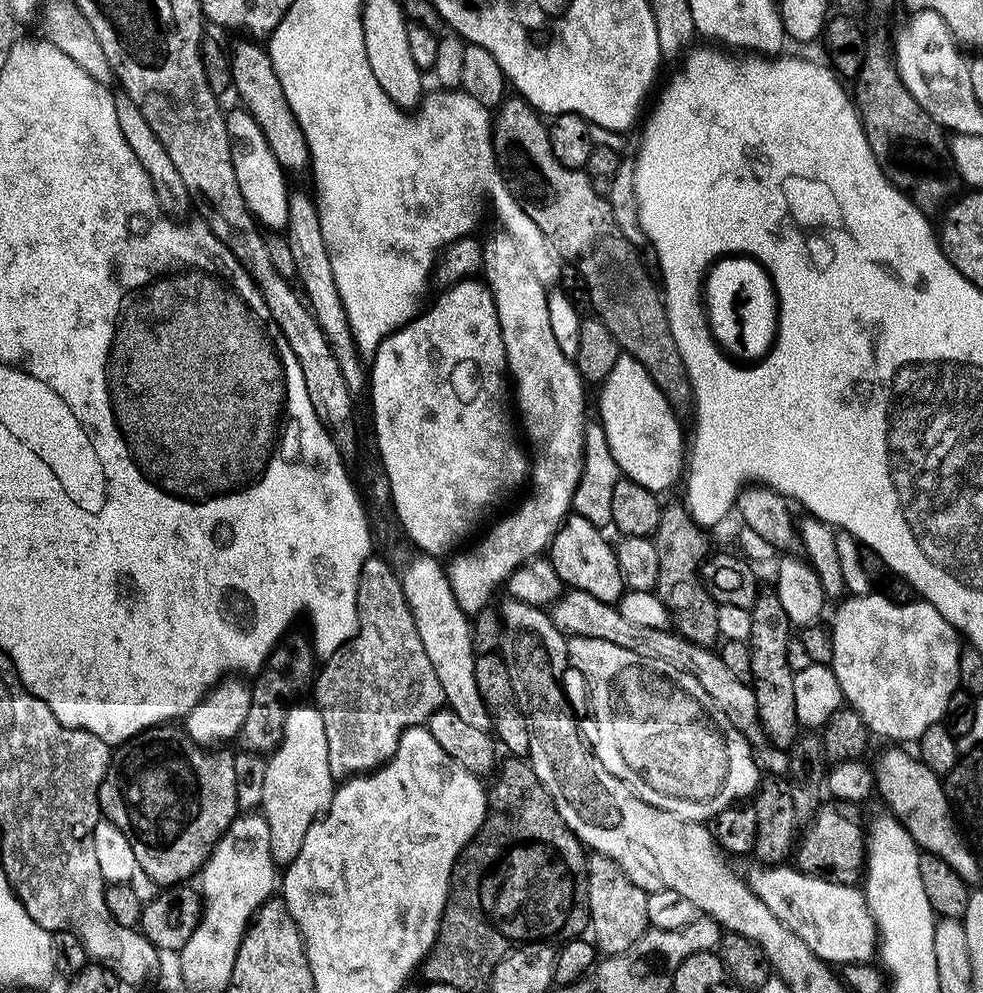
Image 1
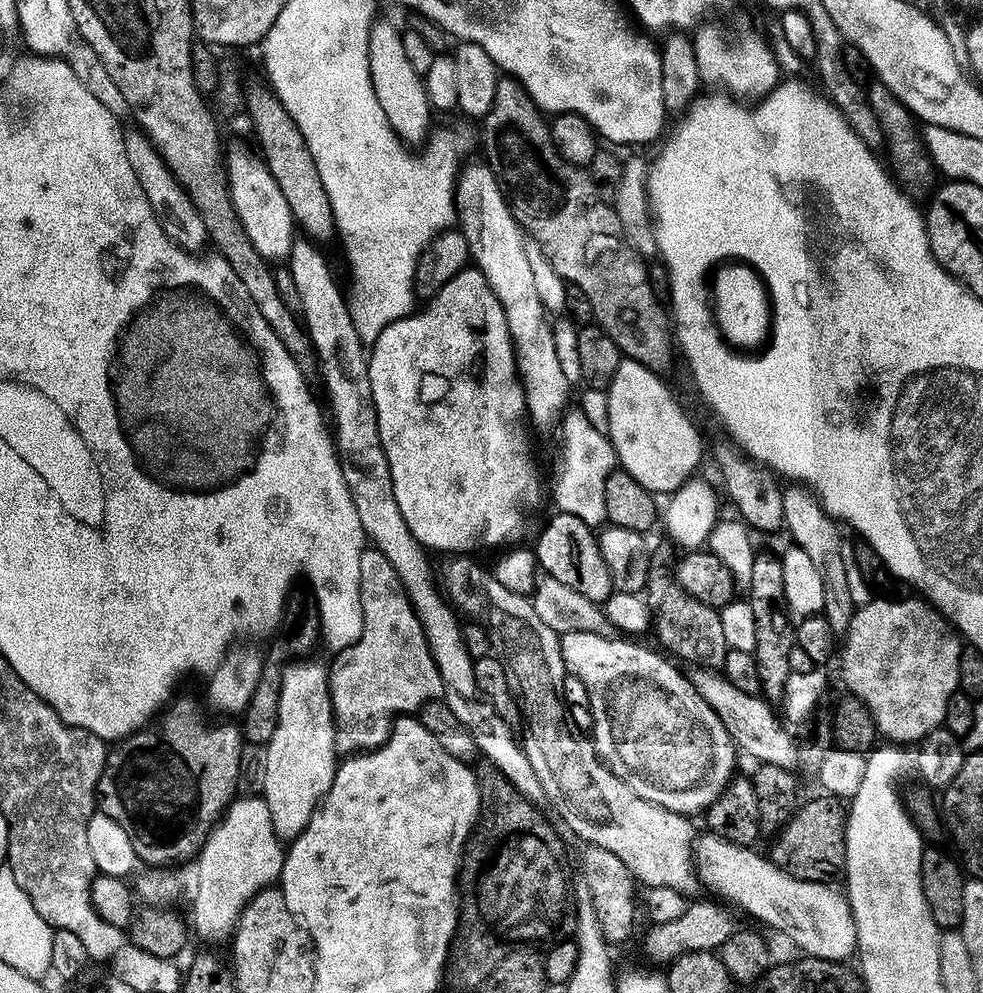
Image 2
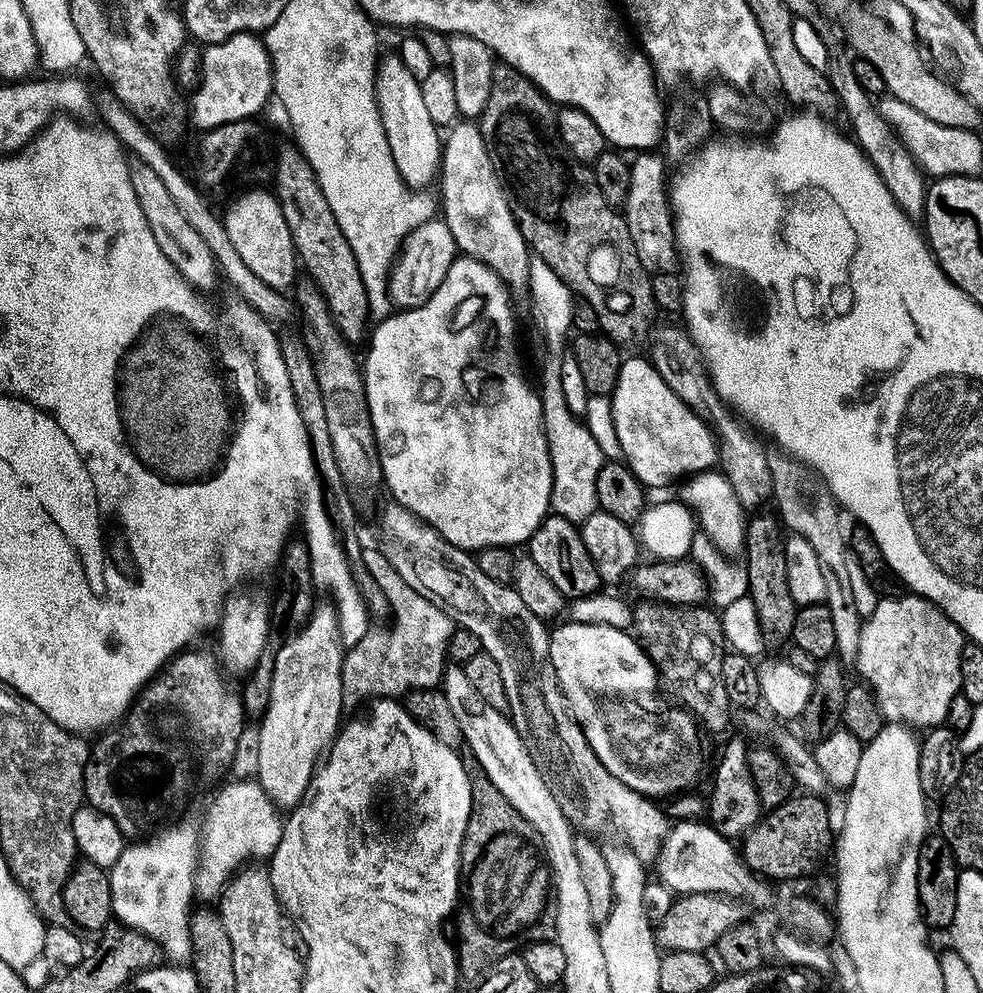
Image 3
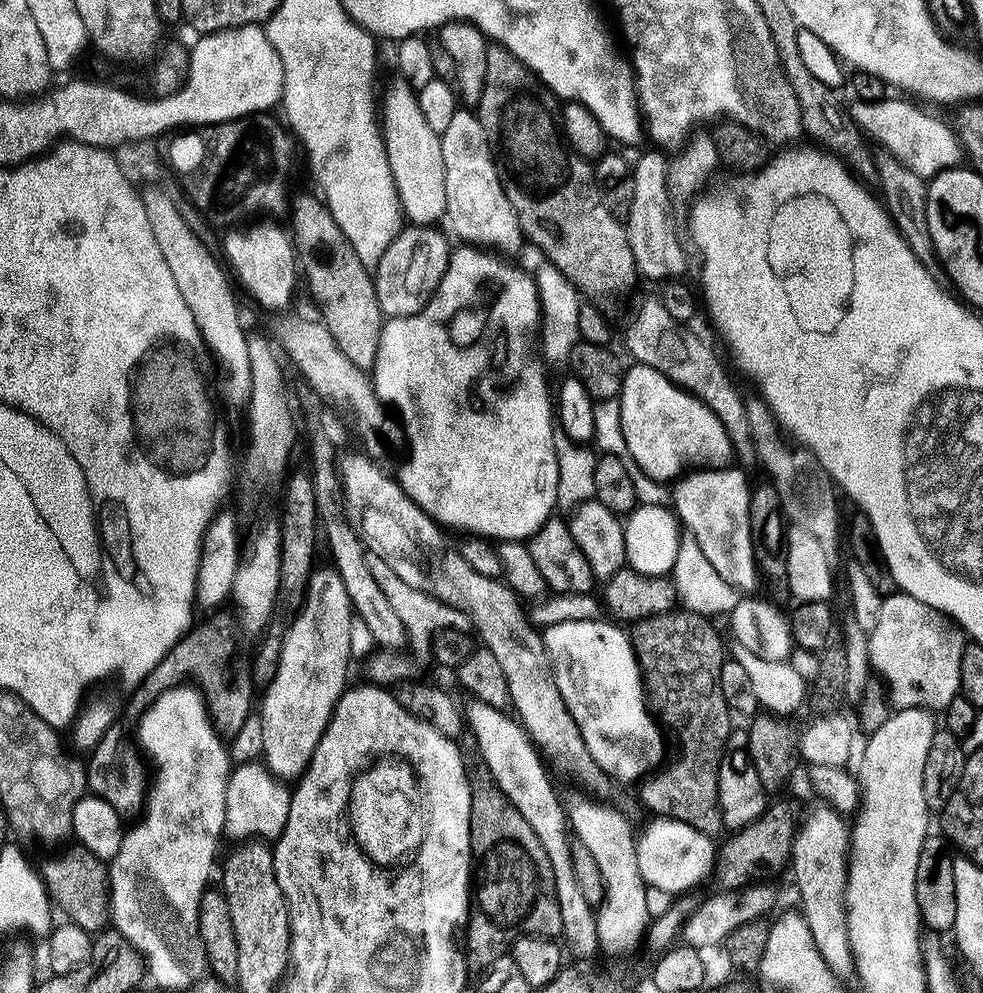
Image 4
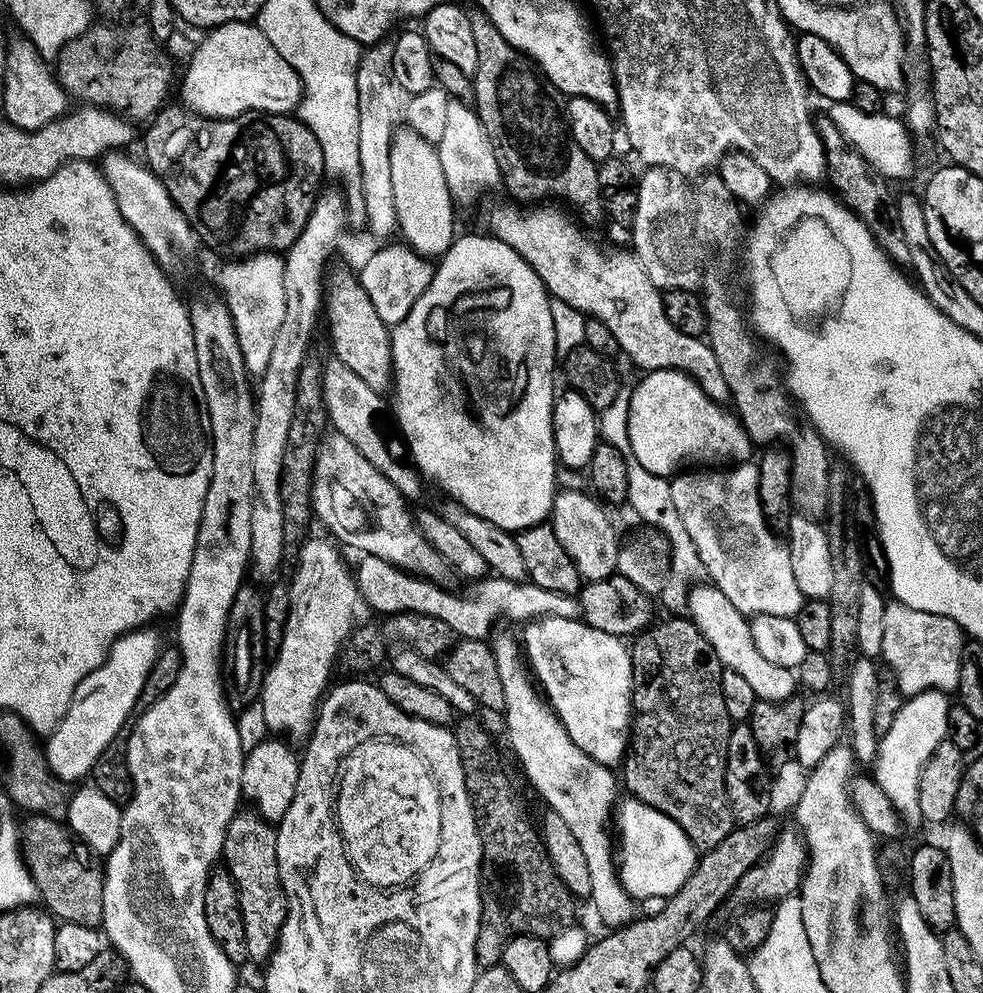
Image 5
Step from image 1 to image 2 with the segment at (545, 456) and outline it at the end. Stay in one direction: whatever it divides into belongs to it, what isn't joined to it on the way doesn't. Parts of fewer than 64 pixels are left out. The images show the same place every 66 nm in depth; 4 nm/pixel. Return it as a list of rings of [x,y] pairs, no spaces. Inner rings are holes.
[[[487,163],[463,165],[456,182],[456,210],[458,213],[458,228],[464,233],[471,259],[480,273],[487,278],[496,297],[502,302],[504,313],[508,318],[511,338],[516,346],[516,370],[522,377],[524,396],[526,399],[526,412],[540,424],[555,425],[561,419],[562,410],[569,407],[568,391],[570,385],[566,375],[562,372],[555,354],[554,338],[552,337],[552,324],[549,313],[544,307],[542,298],[538,298],[538,286],[534,278],[534,270],[530,266],[528,257],[528,244],[526,233],[512,215],[512,206],[502,187],[497,173]]]

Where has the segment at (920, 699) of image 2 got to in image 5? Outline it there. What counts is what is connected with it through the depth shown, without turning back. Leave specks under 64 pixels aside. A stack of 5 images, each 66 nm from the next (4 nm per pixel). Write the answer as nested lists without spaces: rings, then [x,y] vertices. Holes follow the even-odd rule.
[[[899,602],[886,603],[886,618],[882,622],[883,663],[896,676],[896,684],[905,697],[923,692],[955,693],[958,686],[958,666],[962,666],[962,650],[966,633],[950,618],[914,610]]]

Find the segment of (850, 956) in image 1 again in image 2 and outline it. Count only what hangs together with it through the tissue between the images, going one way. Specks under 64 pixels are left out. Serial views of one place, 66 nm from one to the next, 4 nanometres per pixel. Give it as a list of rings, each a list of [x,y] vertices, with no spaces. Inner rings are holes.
[[[704,834],[694,844],[694,871],[699,883],[717,892],[717,897],[725,901],[733,900],[738,907],[749,912],[756,920],[769,924],[776,932],[789,936],[805,956],[817,956],[819,960],[847,961],[848,955],[857,951],[856,922],[852,917],[852,908],[847,899],[840,896],[827,883],[815,880],[799,880],[797,876],[786,874],[767,855],[759,856],[755,847],[735,844],[721,836]]]

